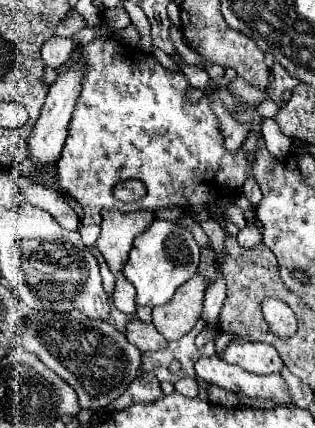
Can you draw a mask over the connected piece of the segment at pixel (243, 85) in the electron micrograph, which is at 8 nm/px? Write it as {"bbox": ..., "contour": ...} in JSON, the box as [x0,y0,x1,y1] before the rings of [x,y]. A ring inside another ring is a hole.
{"bbox":[227,77,267,105],"contour":[[[240,77],[227,85],[227,89],[231,91],[235,97],[241,99],[241,103],[248,105],[260,104],[267,96],[266,90],[255,88]]]}

